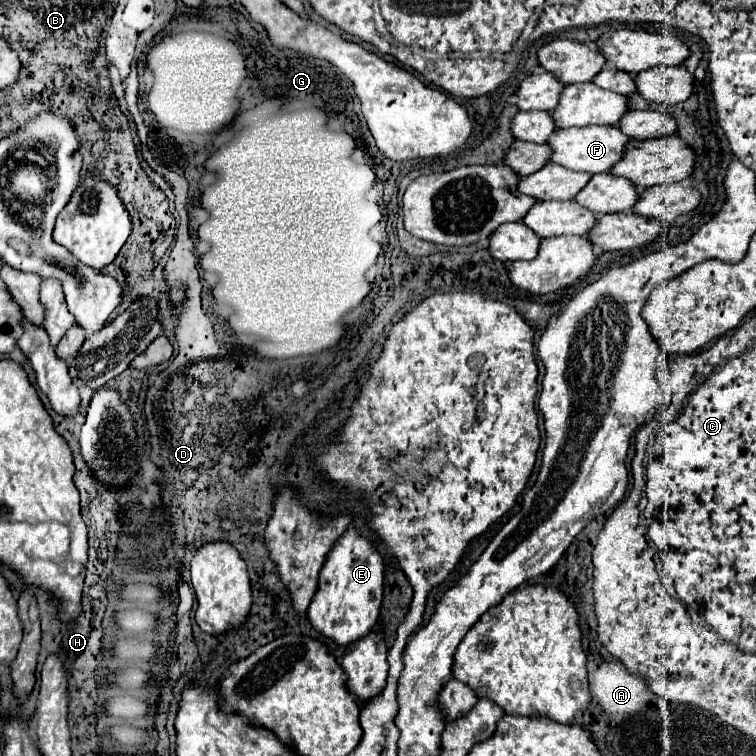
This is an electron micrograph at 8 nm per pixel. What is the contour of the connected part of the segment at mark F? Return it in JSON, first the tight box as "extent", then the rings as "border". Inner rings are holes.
{"extent":[547,126,627,174],"border":[[[583,126],[583,128],[565,128],[565,130],[555,130],[547,144],[553,148],[551,162],[569,166],[569,170],[581,170],[589,174],[599,174],[611,170],[625,152],[627,136],[619,132],[615,126]]]}

